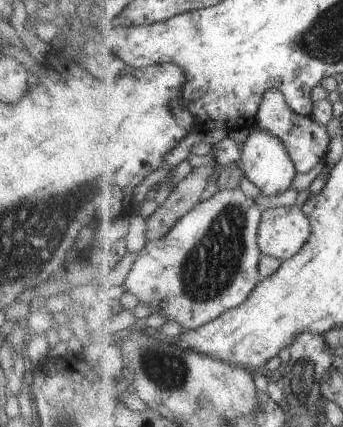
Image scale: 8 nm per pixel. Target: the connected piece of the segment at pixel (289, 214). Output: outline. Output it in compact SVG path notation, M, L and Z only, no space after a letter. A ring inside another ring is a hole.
M279 206L264 210L258 231L258 244L263 255L277 257L282 262L297 255L307 243L312 227L310 218L302 208L293 206Z

